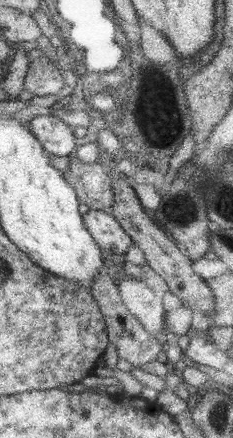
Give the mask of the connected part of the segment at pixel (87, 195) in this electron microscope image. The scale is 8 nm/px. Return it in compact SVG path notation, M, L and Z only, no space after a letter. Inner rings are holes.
M78 151L70 154L70 170L65 172L67 180L76 188L80 203L80 210L83 214L90 210L105 210L111 211L115 205L114 178L108 174L106 166L98 163L84 163L78 157Z

